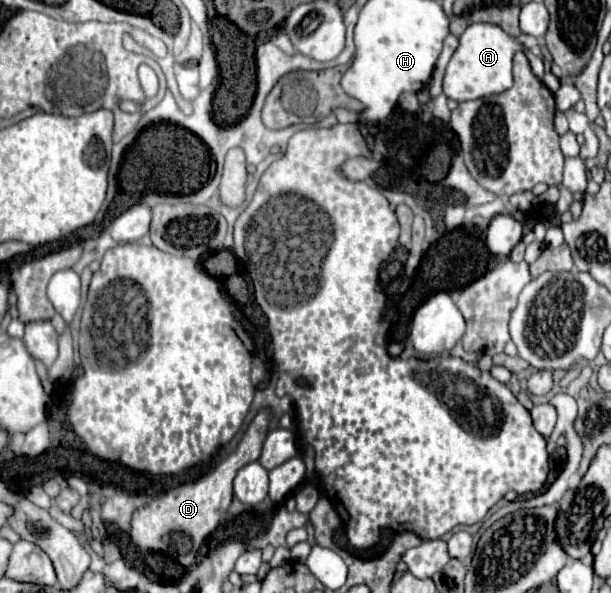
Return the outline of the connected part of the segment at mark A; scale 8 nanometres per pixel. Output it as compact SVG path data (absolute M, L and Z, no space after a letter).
M471 23L463 35L459 37L459 47L455 49L453 57L449 59L449 65L445 69L445 77L443 77L443 93L453 99L453 101L469 101L469 99L479 99L479 97L487 97L487 95L499 95L503 91L507 91L511 85L513 85L513 55L517 51L525 51L527 57L529 57L529 63L531 63L531 69L533 73L543 79L543 59L533 55L529 49L525 49L515 37L507 35L499 25L493 25L493 23Z

